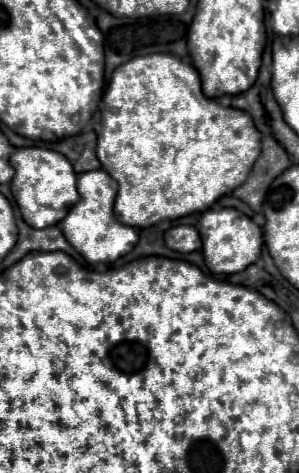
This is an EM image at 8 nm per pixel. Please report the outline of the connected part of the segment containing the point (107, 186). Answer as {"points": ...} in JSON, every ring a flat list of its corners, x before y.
{"points":[[105,170,83,172,77,178,77,190,81,200,69,210,69,214,61,220,61,232,67,242,89,262,89,264,109,264,131,252,139,240,139,232,135,228,127,228,119,224,113,216,113,200,117,194,117,184,107,176]]}

